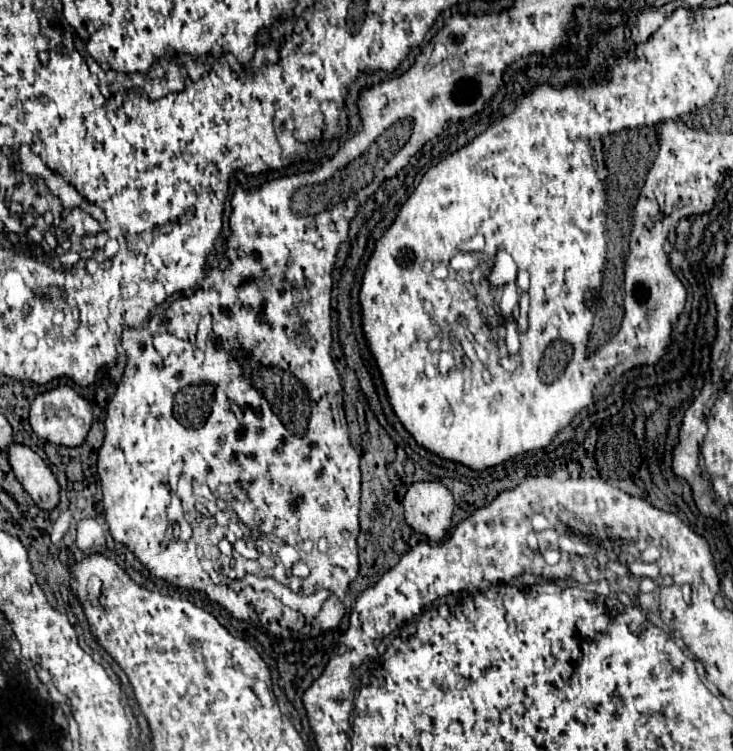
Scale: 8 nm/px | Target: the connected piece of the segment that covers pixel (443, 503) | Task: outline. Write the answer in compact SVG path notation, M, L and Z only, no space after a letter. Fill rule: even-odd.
M439 480L413 482L407 488L405 500L407 524L415 532L431 540L441 540L447 534L455 506L453 494L447 486L443 486Z

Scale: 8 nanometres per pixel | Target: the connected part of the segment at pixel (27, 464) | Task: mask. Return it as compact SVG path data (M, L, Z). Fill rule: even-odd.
M11 444L9 462L17 480L41 510L53 510L59 504L57 476L37 452L21 444Z

